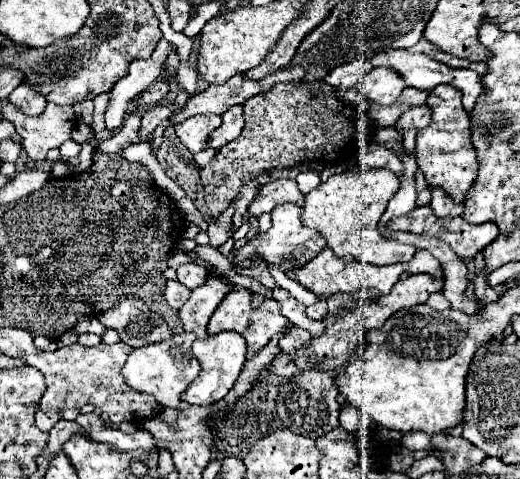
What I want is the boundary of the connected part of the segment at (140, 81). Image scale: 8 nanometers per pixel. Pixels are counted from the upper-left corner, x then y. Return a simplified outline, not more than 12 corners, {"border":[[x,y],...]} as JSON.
{"border":[[161,40],[133,60],[109,90],[107,130],[123,124],[129,102],[159,78],[175,46]]}

